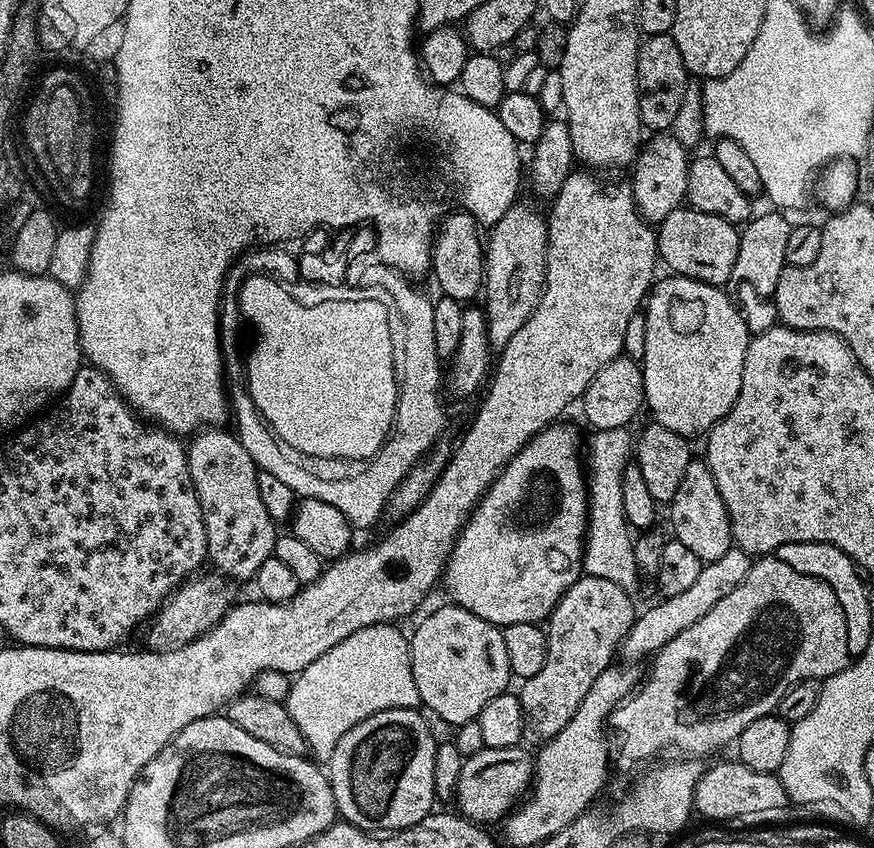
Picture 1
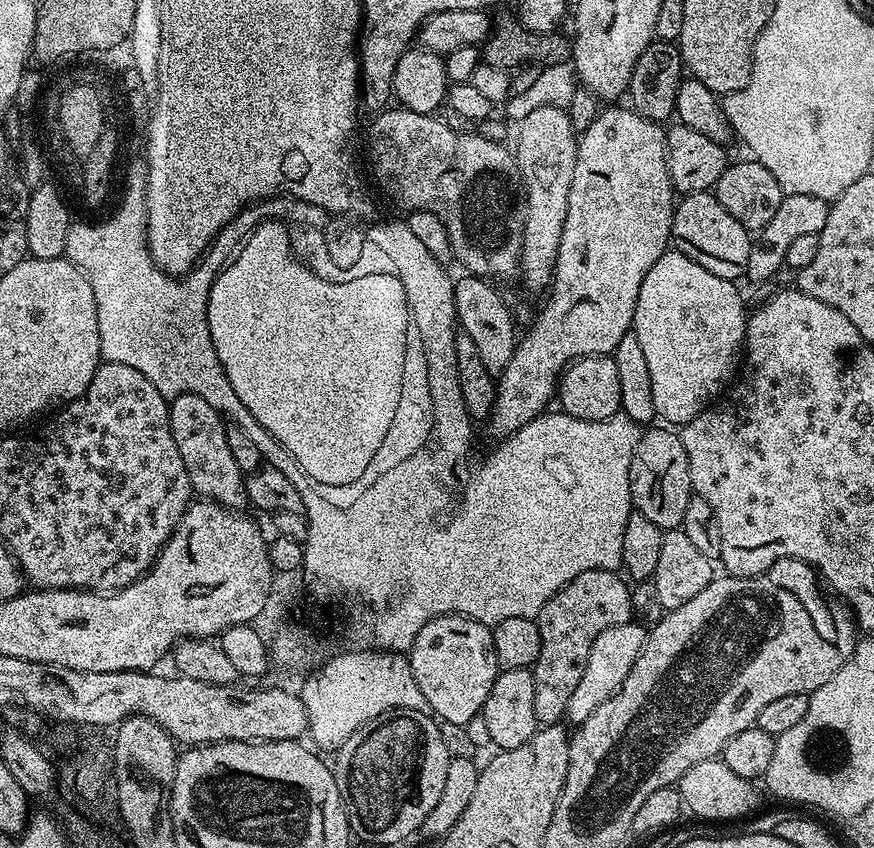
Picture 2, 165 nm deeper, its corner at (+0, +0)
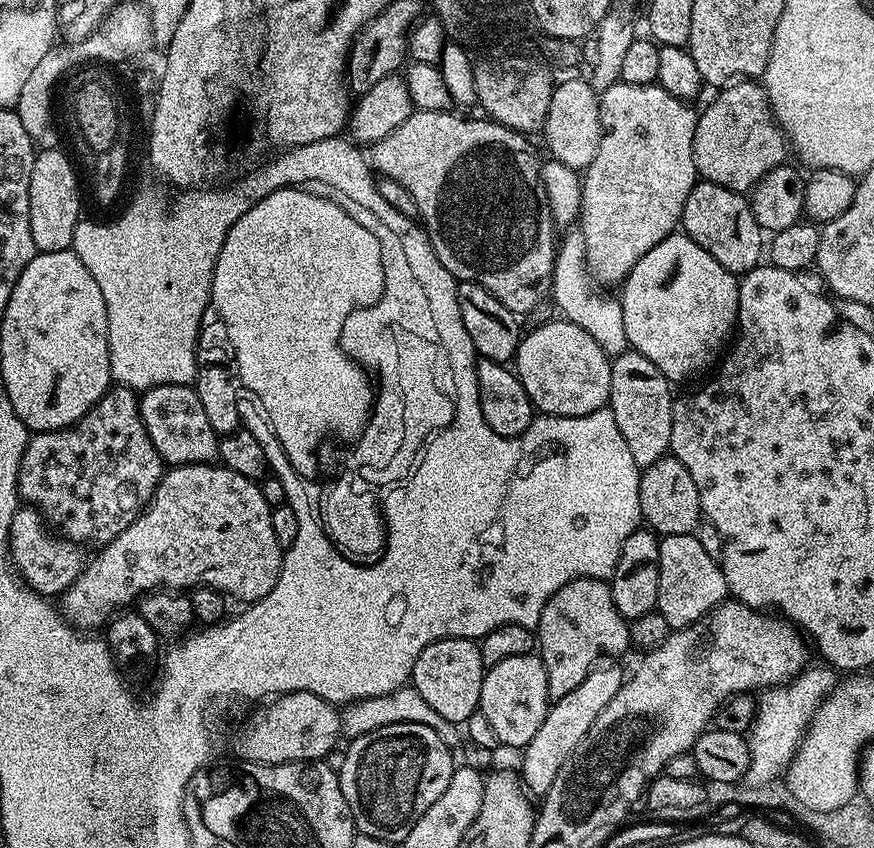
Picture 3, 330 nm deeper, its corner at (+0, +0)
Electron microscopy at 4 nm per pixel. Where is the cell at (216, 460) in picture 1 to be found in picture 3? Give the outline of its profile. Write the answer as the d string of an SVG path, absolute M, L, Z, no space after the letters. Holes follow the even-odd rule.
M163 384L147 388L139 397L142 426L146 426L146 434L150 434L150 442L154 442L154 450L164 459L165 465L178 464L210 464L217 459L220 441L214 426L206 419L206 409L198 399L195 387L186 384Z

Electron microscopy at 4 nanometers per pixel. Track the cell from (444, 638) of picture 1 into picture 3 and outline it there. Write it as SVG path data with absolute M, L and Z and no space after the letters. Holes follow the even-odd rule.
M446 638L426 646L426 650L418 654L410 684L418 690L418 694L422 694L422 698L437 714L446 718L446 722L464 726L467 725L470 714L477 712L480 707L485 671L477 641Z

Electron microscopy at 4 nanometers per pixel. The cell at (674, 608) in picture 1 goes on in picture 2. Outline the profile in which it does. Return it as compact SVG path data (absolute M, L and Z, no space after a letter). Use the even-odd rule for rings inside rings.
M629 622L610 626L594 638L594 646L590 646L590 658L586 658L586 670L582 670L582 678L575 688L574 694L570 694L570 702L566 702L564 711L567 723L572 726L579 726L602 706L614 693L626 682L626 674L638 662L638 654L642 654L642 646L646 642L649 629L640 622Z

